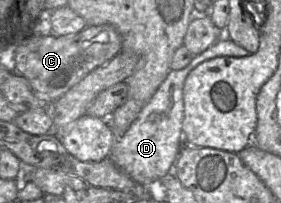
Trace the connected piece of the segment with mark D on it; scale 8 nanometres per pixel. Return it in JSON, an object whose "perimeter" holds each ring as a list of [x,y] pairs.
{"perimeter":[[[223,36],[207,50],[194,56],[185,68],[171,69],[124,135],[116,140],[108,158],[136,184],[155,187],[162,178],[173,172],[174,164],[183,147],[183,86],[188,74],[200,63],[215,57],[247,57],[249,55],[246,49]]]}

